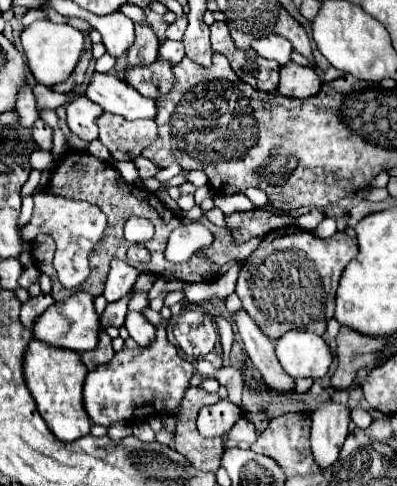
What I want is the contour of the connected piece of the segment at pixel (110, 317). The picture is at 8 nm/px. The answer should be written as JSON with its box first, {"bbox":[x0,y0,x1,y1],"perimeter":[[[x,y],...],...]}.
{"bbox":[101,297,129,327],"perimeter":[[[123,297],[121,301],[117,303],[109,303],[105,313],[101,315],[101,327],[107,327],[107,325],[123,325],[125,321],[125,313],[127,313],[127,301],[129,297]]]}

